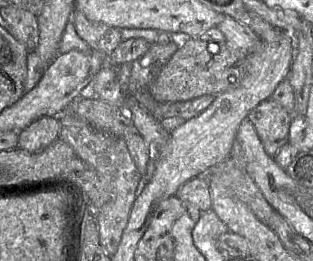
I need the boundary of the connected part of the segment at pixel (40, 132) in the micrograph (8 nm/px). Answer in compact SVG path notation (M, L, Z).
M59 117L39 118L18 132L18 147L30 153L41 152L58 139L60 128Z

